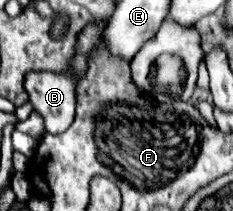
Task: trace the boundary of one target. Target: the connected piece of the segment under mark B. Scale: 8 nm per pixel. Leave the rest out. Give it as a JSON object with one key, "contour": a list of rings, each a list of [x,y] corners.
{"contour":[[[29,73],[25,89],[33,111],[43,117],[45,131],[63,133],[75,117],[75,79],[55,73]]]}

